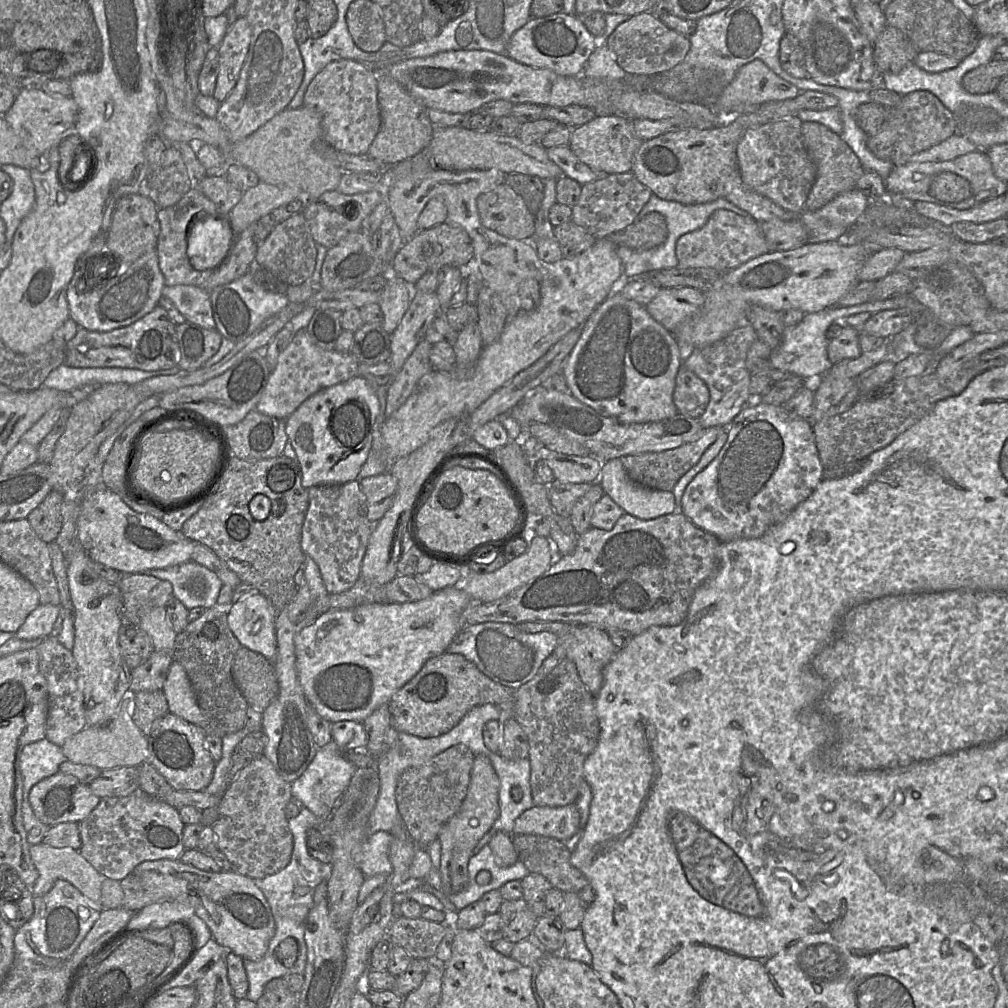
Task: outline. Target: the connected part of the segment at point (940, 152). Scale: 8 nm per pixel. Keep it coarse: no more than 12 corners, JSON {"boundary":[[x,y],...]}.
{"boundary":[[957,132],[913,158],[921,163],[951,161],[982,150]]}

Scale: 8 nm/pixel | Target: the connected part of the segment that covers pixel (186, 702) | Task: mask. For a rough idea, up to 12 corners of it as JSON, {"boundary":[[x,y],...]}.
{"boundary":[[173,660],[162,691],[169,712],[200,725],[190,679]]}

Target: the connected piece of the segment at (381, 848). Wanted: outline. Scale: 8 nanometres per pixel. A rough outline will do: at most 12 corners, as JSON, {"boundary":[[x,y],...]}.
{"boundary":[[367,836],[355,862],[366,878],[390,876],[393,836]]}

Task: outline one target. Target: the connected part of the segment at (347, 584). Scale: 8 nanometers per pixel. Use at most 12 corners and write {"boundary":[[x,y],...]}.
{"boundary":[[358,480],[307,489],[301,547],[329,594],[361,575],[373,526]]}

